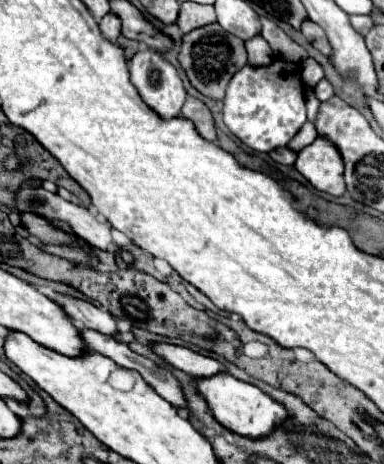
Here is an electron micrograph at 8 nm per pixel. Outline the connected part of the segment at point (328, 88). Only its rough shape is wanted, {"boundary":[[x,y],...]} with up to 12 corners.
{"boundary":[[321,79],[315,87],[317,99],[327,101],[333,95],[333,85]]}

